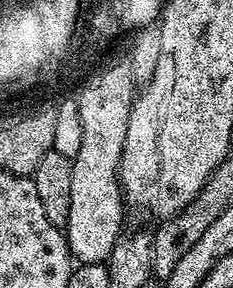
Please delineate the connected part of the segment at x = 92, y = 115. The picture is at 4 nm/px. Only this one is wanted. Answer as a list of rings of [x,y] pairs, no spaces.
[[[117,63],[114,67],[105,67],[98,75],[93,75],[75,95],[79,109],[79,121],[83,125],[83,145],[79,145],[79,153],[73,158],[71,169],[71,217],[67,217],[67,225],[63,229],[69,254],[78,264],[105,263],[115,249],[118,239],[122,238],[121,226],[125,223],[127,204],[121,189],[121,158],[123,145],[127,141],[127,125],[129,114],[135,98],[135,80],[128,66]]]

